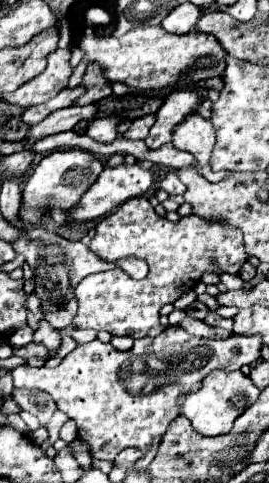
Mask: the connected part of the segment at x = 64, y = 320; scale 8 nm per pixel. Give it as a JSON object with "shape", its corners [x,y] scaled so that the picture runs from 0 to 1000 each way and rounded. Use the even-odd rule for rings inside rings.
{"shape":[[[271,617],[249,627],[249,640],[227,640],[227,644],[204,644],[204,648],[175,648],[167,652],[167,660],[204,681],[234,681],[234,677],[257,677],[257,669],[264,669],[264,660],[271,660],[271,652],[279,652],[279,644],[290,640],[286,621]]]}

